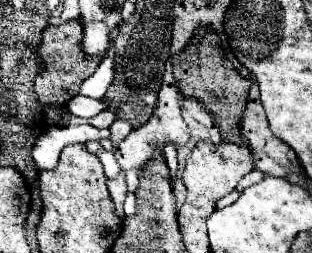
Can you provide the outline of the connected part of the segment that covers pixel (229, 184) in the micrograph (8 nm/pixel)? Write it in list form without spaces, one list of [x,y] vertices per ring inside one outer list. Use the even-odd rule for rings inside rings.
[[[200,142],[188,162],[186,162],[186,170],[182,174],[182,180],[188,188],[188,196],[184,206],[178,210],[178,224],[180,224],[180,232],[206,232],[206,218],[208,214],[212,214],[212,210],[216,208],[216,202],[226,196],[228,192],[234,190],[234,186],[240,182],[240,178],[244,174],[248,174],[254,168],[254,160],[248,148],[244,146],[236,146],[236,144],[228,144],[222,142],[218,146],[208,146],[204,142]]]

